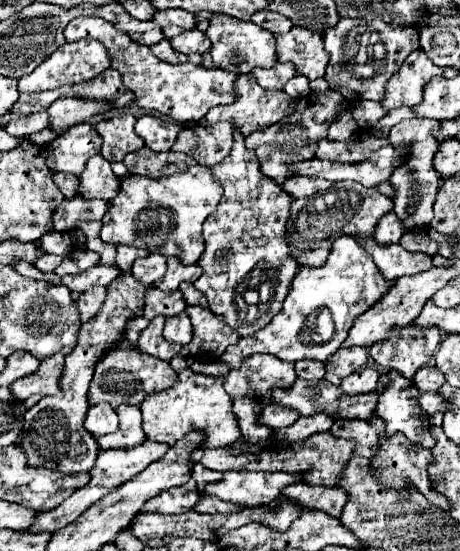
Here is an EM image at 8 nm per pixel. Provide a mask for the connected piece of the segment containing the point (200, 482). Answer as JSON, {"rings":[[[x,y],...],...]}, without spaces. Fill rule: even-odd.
{"rings":[[[195,465],[191,477],[197,481],[197,491],[203,493],[201,489],[205,489],[205,485],[207,485],[209,481],[219,481],[219,479],[221,479],[221,473],[219,473],[219,471],[211,471],[211,469],[203,467],[203,465]]]}

